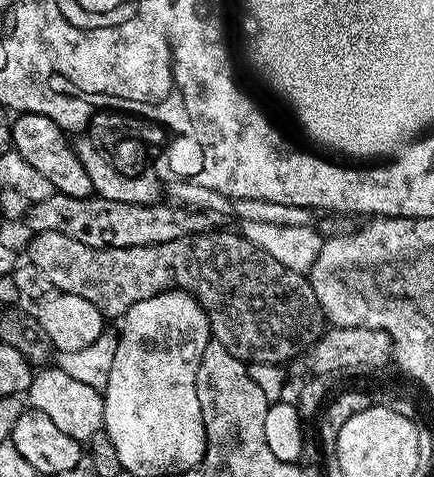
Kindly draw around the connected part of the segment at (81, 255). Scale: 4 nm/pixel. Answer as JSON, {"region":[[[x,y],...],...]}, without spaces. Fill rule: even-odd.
{"region":[[[213,229],[202,235],[178,237],[162,245],[138,245],[126,249],[113,247],[91,247],[66,237],[66,233],[35,233],[31,236],[32,248],[27,258],[46,277],[50,277],[53,288],[66,295],[86,297],[105,317],[123,317],[138,301],[154,297],[163,291],[179,288],[187,291],[202,305],[212,330],[211,338],[226,345],[234,357],[243,363],[271,363],[288,365],[291,359],[305,354],[320,340],[326,330],[324,311],[312,288],[311,278],[302,272],[286,268],[281,262],[266,253],[266,250],[252,244],[241,233]]]}

